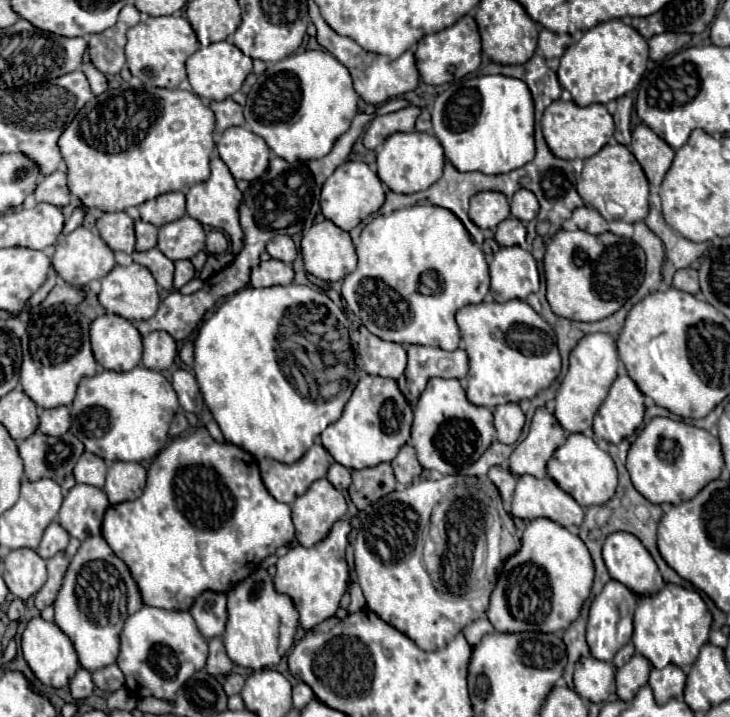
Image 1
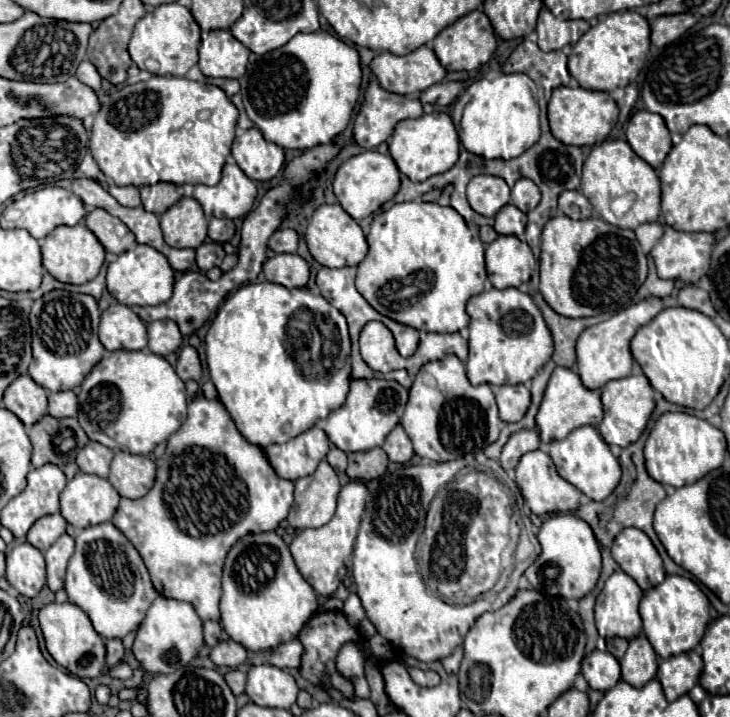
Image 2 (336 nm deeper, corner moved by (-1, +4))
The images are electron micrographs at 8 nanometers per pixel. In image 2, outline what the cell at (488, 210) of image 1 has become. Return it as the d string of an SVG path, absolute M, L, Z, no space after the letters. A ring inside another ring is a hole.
M477 175L467 185L467 201L483 217L495 217L509 203L509 185L501 177Z

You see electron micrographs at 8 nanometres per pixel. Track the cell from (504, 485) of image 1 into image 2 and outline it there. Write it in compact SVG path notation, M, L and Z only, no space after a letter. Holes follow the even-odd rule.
M517 431L517 433L513 433L513 435L509 437L509 441L505 443L505 447L503 447L503 451L501 451L499 463L501 463L501 467L503 467L505 471L515 469L517 463L519 463L519 459L521 459L525 453L535 451L535 449L539 449L539 447L541 447L541 441L539 441L537 431Z

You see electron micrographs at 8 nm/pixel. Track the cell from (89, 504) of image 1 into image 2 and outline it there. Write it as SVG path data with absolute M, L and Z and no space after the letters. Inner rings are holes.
M77 473L61 493L61 515L69 525L85 529L111 521L119 499L107 479Z

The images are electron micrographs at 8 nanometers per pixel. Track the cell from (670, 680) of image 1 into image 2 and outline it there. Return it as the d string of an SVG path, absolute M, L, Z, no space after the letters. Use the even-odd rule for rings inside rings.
M695 651L681 653L661 661L657 679L663 685L663 693L667 701L675 701L677 697L691 691L699 681L701 669L703 669L703 661L701 655Z

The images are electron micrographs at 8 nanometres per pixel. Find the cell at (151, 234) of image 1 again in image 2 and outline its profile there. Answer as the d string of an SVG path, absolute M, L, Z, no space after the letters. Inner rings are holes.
M111 185L109 193L123 207L141 207L141 199L139 199L139 189L137 187L117 187L117 185Z

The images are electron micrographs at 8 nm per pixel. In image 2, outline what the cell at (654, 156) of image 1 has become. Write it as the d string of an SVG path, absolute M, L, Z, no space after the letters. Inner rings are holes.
M637 111L627 125L627 143L631 149L647 161L653 169L659 169L671 151L671 135L661 115L649 111Z

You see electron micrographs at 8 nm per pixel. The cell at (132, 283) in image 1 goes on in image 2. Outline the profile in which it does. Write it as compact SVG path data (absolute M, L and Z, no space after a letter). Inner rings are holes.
M137 245L131 251L119 255L107 269L107 291L123 305L161 305L173 293L173 269L165 255L149 245Z

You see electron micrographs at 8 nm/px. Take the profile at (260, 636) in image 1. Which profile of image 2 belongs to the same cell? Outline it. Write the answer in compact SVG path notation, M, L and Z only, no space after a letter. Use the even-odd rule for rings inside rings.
M275 531L245 535L231 547L223 567L221 625L235 643L249 651L273 649L297 639L315 611L317 595L299 575L289 547Z

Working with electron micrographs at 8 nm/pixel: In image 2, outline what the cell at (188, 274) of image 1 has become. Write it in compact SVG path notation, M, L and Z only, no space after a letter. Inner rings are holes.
M169 247L165 257L175 271L187 271L195 263L195 249L173 249L173 247Z

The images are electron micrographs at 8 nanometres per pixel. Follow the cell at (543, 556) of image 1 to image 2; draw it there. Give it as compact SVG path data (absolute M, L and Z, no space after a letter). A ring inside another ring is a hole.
M559 513L541 525L537 539L541 543L541 555L523 573L531 587L543 595L559 595L563 599L583 599L589 595L601 573L601 551L591 527L571 513Z

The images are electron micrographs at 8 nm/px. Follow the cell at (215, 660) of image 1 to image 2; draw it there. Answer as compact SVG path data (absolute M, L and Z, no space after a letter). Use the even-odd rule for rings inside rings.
M229 639L229 641L217 643L209 657L211 657L211 661L215 665L227 665L227 667L235 669L237 665L241 665L247 659L247 649L243 645L239 645L239 643Z

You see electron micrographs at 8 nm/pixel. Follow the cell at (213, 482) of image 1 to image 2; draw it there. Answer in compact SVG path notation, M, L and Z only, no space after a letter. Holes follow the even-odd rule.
M197 395L189 403L185 423L169 437L167 451L157 461L157 479L151 491L141 499L121 499L111 523L115 523L139 551L155 589L163 597L191 603L203 621L219 621L221 571L229 549L249 533L275 531L291 507L293 483L279 479L261 447L243 439L221 401L209 401L203 395Z

